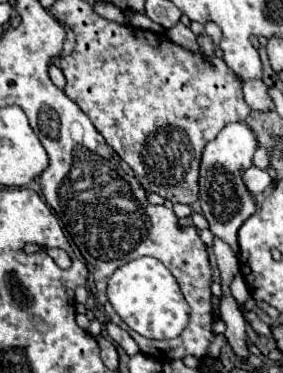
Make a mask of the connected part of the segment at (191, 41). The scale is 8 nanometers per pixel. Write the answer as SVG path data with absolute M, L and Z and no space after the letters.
M181 22L177 26L173 26L171 30L167 30L167 38L171 42L175 42L175 44L187 48L187 50L191 50L191 52L201 52L201 48L197 44L197 36L187 26L183 26Z

